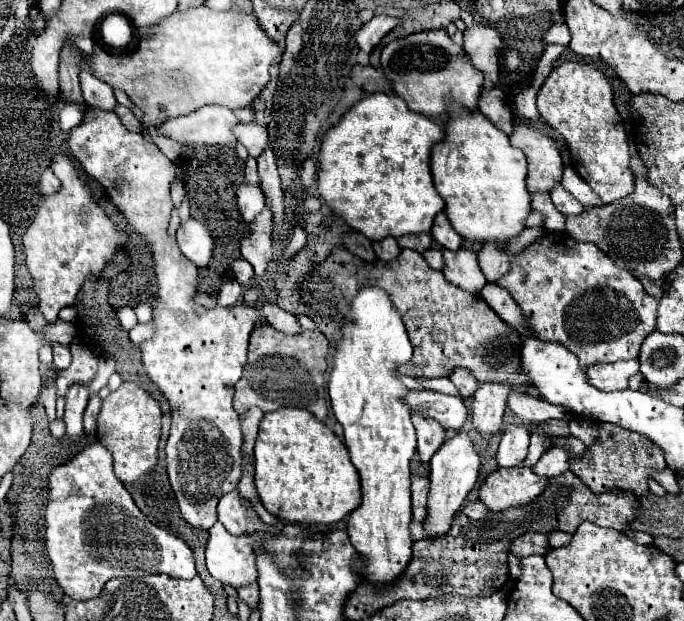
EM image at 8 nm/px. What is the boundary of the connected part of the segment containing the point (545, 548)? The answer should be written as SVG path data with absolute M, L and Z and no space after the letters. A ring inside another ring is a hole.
M531 532L531 534L523 534L517 540L511 542L511 552L517 558L529 556L529 554L547 554L549 552L549 544L547 544L547 532Z

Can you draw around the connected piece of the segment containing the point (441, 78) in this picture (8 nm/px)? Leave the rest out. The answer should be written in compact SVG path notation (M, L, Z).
M447 30L417 32L403 40L389 42L381 52L381 68L391 80L395 92L407 100L413 112L425 116L443 116L449 112L449 102L465 110L477 110L477 102L483 90L483 72L471 66L463 46L455 44Z

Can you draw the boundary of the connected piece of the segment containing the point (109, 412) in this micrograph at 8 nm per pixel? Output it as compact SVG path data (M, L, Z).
M123 382L111 392L101 406L97 418L97 440L111 452L115 476L123 484L135 484L147 476L157 464L157 450L161 440L161 408L137 384Z

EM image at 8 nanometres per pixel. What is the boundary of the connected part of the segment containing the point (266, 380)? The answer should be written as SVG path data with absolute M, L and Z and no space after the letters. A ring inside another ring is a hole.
M269 324L257 326L249 338L249 360L245 364L241 380L235 384L233 406L243 416L251 406L259 406L263 412L273 412L283 406L295 406L309 410L317 420L327 418L327 398L323 386L323 372L327 368L325 356L329 342L321 332L303 330L299 334L285 334Z

